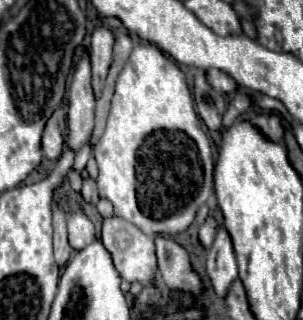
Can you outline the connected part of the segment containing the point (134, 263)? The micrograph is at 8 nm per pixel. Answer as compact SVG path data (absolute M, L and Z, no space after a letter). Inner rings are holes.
M104 218L102 222L102 232L100 232L104 248L112 256L112 264L118 270L122 280L128 282L140 282L142 286L156 282L158 278L158 264L156 264L156 250L154 250L154 240L146 236L142 230L138 230L134 224L122 220L122 218Z

